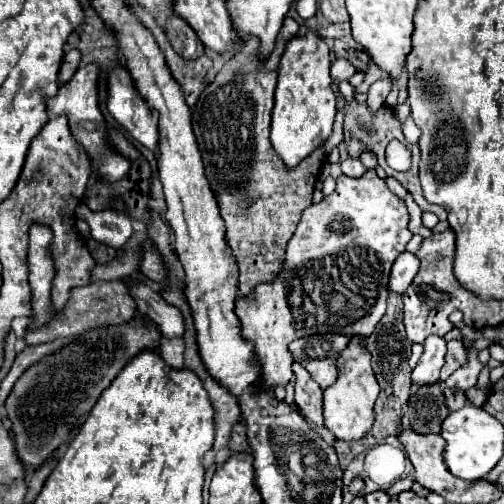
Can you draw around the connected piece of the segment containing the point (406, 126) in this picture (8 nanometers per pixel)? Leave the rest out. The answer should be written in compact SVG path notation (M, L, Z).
M409 116L407 120L402 125L402 131L405 136L406 141L409 144L417 143L420 136L421 131L414 123L413 119Z

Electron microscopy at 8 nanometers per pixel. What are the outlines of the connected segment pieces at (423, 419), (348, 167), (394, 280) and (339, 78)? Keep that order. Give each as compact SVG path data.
M440 382L416 386L408 400L408 424L418 434L440 434L440 422L448 416Z
M342 162L342 174L350 178L360 178L364 172L366 168L362 166L362 162Z
M402 252L400 258L396 258L396 262L392 264L390 270L390 280L388 280L388 290L394 294L404 294L406 288L410 286L412 278L416 276L418 270L418 258L410 252Z
M344 58L334 60L331 66L332 84L334 84L334 82L342 82L343 80L350 79L355 73L355 67L350 64L348 60L344 60Z

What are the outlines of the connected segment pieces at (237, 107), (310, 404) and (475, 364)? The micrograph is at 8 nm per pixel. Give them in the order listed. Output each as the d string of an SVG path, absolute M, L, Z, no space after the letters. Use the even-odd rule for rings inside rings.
M288 18L278 34L278 40L276 40L278 44L276 44L274 52L270 54L268 62L264 62L264 64L258 60L256 38L248 38L248 42L234 54L234 58L224 64L224 68L218 72L216 80L208 88L204 88L204 92L200 94L200 98L196 102L196 110L192 116L194 134L198 140L200 152L202 152L204 166L206 166L206 178L212 184L214 196L218 200L220 216L226 222L226 242L232 248L236 262L238 262L238 270L240 270L238 290L242 296L250 294L256 284L270 282L278 274L284 254L286 254L286 244L292 238L302 212L312 204L312 190L318 180L324 158L326 158L326 152L322 146L322 148L314 150L310 156L306 156L296 166L296 170L290 170L290 168L286 170L282 158L276 154L276 150L270 144L270 114L274 108L278 62L284 54L286 42L290 38L294 38L296 32L298 32L298 24L292 18Z
M294 364L292 370L294 370L294 376L296 376L294 402L298 406L298 412L304 418L308 418L310 422L314 422L318 428L324 428L320 386L316 386L316 382L312 382L312 378L308 378L308 372L300 364Z
M466 348L466 356L468 356L468 362L448 376L448 380L444 382L446 386L460 388L460 390L468 390L468 388L476 386L478 374L484 368L484 364L478 360L478 350L474 350L474 348Z

